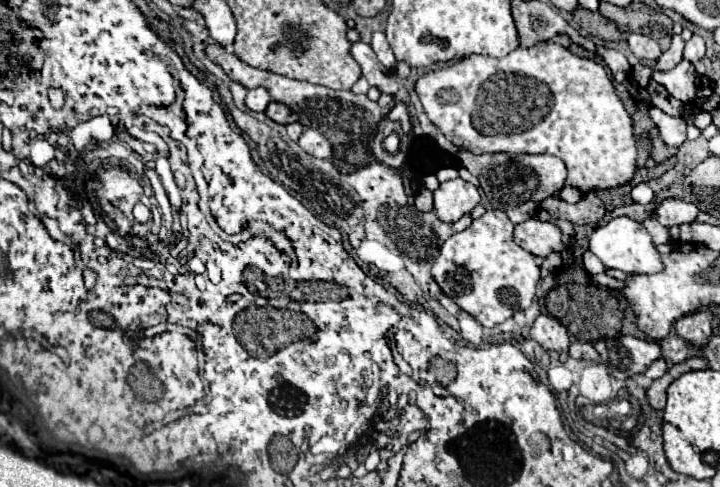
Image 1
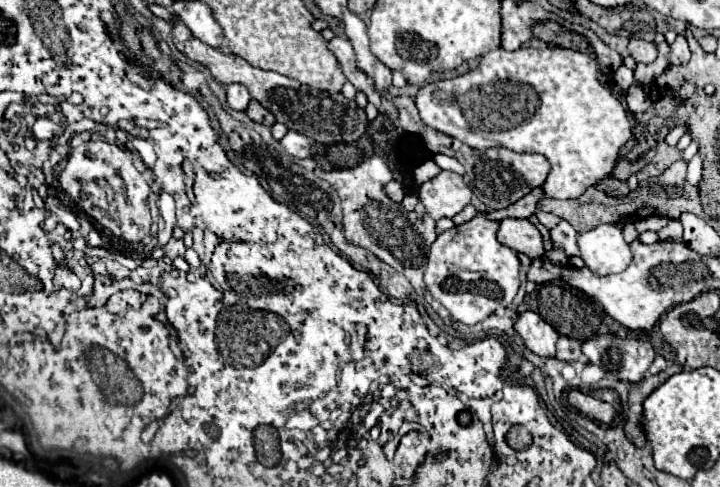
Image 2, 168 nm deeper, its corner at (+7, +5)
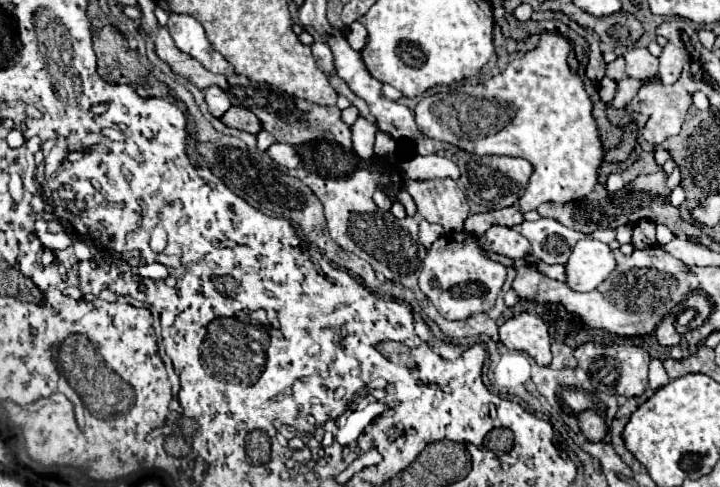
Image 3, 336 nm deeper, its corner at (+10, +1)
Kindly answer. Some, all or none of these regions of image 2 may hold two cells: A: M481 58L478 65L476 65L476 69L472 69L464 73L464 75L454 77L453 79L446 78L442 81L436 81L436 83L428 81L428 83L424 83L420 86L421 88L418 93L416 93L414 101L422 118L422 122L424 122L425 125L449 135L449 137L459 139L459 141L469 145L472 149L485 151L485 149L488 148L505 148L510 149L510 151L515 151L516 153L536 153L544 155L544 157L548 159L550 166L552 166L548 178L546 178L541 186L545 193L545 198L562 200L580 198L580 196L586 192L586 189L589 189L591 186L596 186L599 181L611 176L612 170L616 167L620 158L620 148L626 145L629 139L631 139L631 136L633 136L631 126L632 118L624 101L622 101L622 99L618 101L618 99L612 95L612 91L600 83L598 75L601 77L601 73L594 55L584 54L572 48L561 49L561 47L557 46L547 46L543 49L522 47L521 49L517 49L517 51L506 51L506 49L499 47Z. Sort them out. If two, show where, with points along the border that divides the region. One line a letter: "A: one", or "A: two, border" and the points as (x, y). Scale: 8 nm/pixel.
A: one

